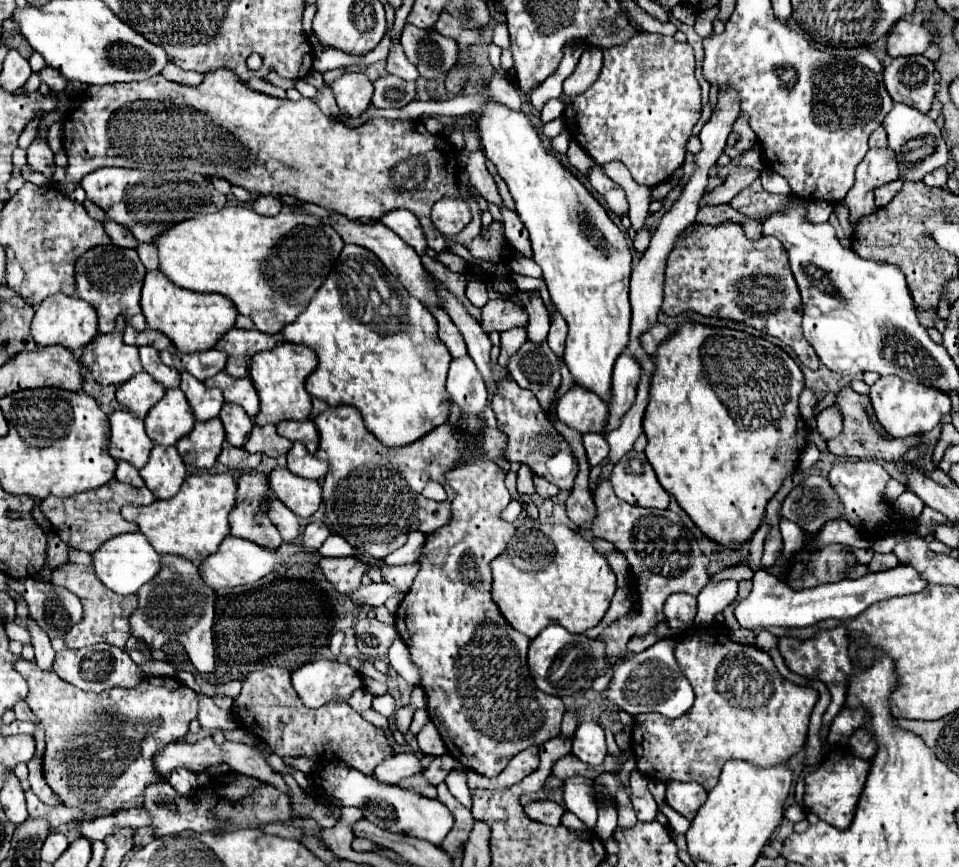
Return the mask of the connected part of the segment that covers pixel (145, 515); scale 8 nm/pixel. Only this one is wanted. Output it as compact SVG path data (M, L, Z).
M195 474L187 476L179 494L169 500L155 500L149 506L123 506L125 520L135 522L139 532L159 554L175 554L199 564L209 554L217 552L221 540L229 534L229 510L233 508L237 482L231 474Z

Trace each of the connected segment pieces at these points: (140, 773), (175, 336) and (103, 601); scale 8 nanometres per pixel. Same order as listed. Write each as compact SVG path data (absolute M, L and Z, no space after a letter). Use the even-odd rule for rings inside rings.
M21 656L15 658L15 670L27 680L29 694L27 704L31 712L39 718L45 728L45 756L43 756L43 774L47 784L53 788L55 794L63 798L69 808L81 808L85 814L93 814L97 810L117 812L123 808L141 808L145 802L145 788L157 782L165 782L165 778L155 770L153 758L161 750L161 746L177 742L189 730L189 722L197 718L199 710L199 696L191 688L183 686L175 678L143 678L135 688L109 688L103 692L85 692L69 686L65 680L57 678L53 670L41 670L35 662L23 660ZM73 750L91 750L95 756L91 760L77 758Z
M161 270L147 272L143 280L141 308L147 318L147 326L169 336L179 352L211 350L221 340L221 336L235 326L235 318L239 314L229 298L221 294L199 294L179 288L169 282Z
M59 566L55 568L53 576L51 576L51 584L55 586L63 586L67 590L71 590L73 594L77 594L83 602L83 610L85 610L85 618L75 624L65 636L65 646L67 648L73 648L73 650L79 650L79 648L85 648L85 646L91 646L95 642L107 642L111 646L117 646L117 648L125 648L125 642L127 638L131 636L131 630L129 630L129 614L137 608L137 598L131 594L131 596L119 596L115 592L111 592L109 588L105 588L97 576L93 574L93 568L91 566Z

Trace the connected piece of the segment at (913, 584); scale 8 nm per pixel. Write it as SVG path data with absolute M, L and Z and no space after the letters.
M895 566L893 570L885 570L885 572L871 572L863 578L857 580L841 580L835 584L821 584L815 588L807 588L801 592L791 590L785 582L781 582L779 578L771 576L765 570L755 572L753 578L753 590L749 592L747 598L743 598L733 614L737 618L737 622L741 624L741 628L753 630L755 626L783 626L783 628L805 628L805 626L813 626L821 620L847 620L847 618L857 618L861 612L865 612L871 604L881 602L881 600L889 600L895 596L907 596L907 594L915 594L919 590L923 590L927 586L927 582L923 580L923 576L913 568L913 566Z

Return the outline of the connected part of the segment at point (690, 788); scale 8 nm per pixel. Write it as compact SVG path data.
M669 782L667 784L667 804L683 814L687 820L693 820L697 810L705 804L707 792L697 782Z

